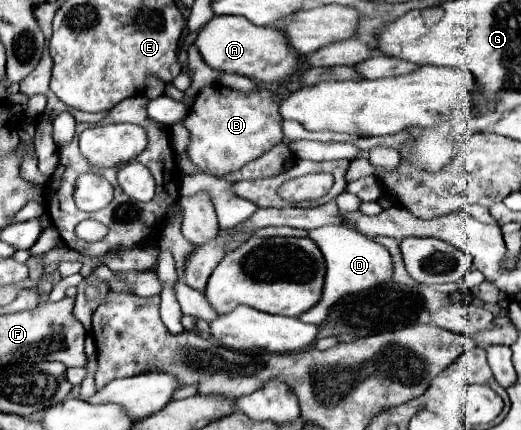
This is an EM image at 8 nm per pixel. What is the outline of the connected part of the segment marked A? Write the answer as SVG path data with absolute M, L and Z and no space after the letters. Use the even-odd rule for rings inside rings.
M214 16L200 30L196 46L210 68L266 84L282 82L300 68L300 56L292 50L284 32L270 26L256 26L250 20L244 20L244 16Z

